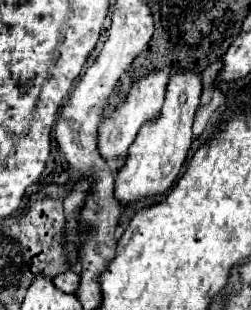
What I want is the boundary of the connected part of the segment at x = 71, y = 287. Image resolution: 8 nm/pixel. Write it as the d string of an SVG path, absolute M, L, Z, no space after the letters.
M66 271L54 277L54 287L64 293L74 293L78 287L78 275L74 271Z

